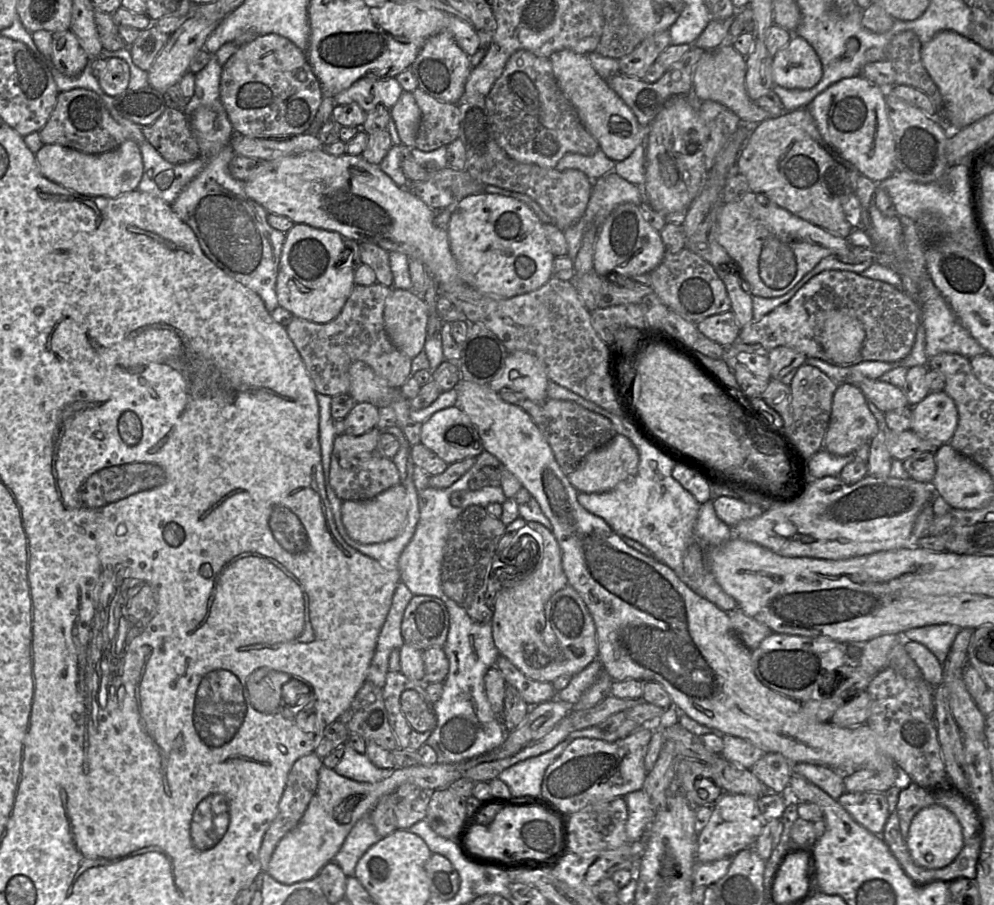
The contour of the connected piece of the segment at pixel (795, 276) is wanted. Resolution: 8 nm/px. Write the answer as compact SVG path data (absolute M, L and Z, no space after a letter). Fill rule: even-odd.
M747 192L740 200L724 203L718 211L717 241L739 268L752 296L780 297L790 291L823 258L851 249L846 238L811 224L771 202L764 194Z

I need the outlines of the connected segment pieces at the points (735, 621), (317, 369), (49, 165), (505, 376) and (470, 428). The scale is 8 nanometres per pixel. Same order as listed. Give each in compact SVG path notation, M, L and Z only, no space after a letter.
M739 607L726 612L733 631L750 650L757 648L768 635L773 633L767 625L746 615Z
M378 282L372 285L355 284L339 315L325 324L314 323L293 317L286 327L289 338L297 348L317 393L329 395L349 394L349 367L355 361L363 361L393 389L400 389L410 377L412 359L398 350L390 341L384 327L383 313L385 301L391 287Z
M127 139L115 150L92 155L59 144L43 144L35 154L40 173L50 181L82 196L116 198L136 190L143 175L143 159L138 143Z
M527 352L508 353L502 371L489 384L494 392L509 388L533 402L547 397L549 378L545 366L539 359Z
M457 405L435 412L422 424L420 443L448 465L484 450L477 429Z

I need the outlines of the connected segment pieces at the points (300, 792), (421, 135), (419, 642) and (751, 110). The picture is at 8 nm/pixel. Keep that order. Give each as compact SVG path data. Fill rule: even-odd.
M313 752L299 758L291 768L279 802L278 813L267 829L260 846L259 861L263 872L267 872L269 861L279 841L298 825L304 815L317 790L319 771L322 766L322 759Z
M418 87L412 93L421 111L415 148L430 152L459 138L461 113L457 104L441 102Z
M413 596L402 618L401 635L404 643L424 651L430 647L443 647L449 630L449 614L445 604L434 596Z
M726 42L715 49L706 50L699 59L693 74L694 95L701 101L711 100L726 106L744 125L754 127L773 118L773 115L749 98L745 81L746 59L730 42Z

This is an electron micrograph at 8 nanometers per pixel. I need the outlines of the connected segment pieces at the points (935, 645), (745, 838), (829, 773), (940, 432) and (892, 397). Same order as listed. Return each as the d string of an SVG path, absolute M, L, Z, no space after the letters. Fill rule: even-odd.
M938 624L909 629L902 635L904 641L926 647L943 664L960 629L957 625Z
M724 792L714 803L711 817L698 834L697 861L708 863L733 857L740 851L753 846L767 821L762 816L756 797Z
M791 763L791 775L793 773L815 784L835 800L838 800L846 792L843 781L844 776L828 766Z
M944 391L930 392L912 407L911 430L928 442L949 443L957 424L957 407Z
M865 378L852 384L857 385L867 401L874 403L884 413L909 405L902 388L890 383Z

